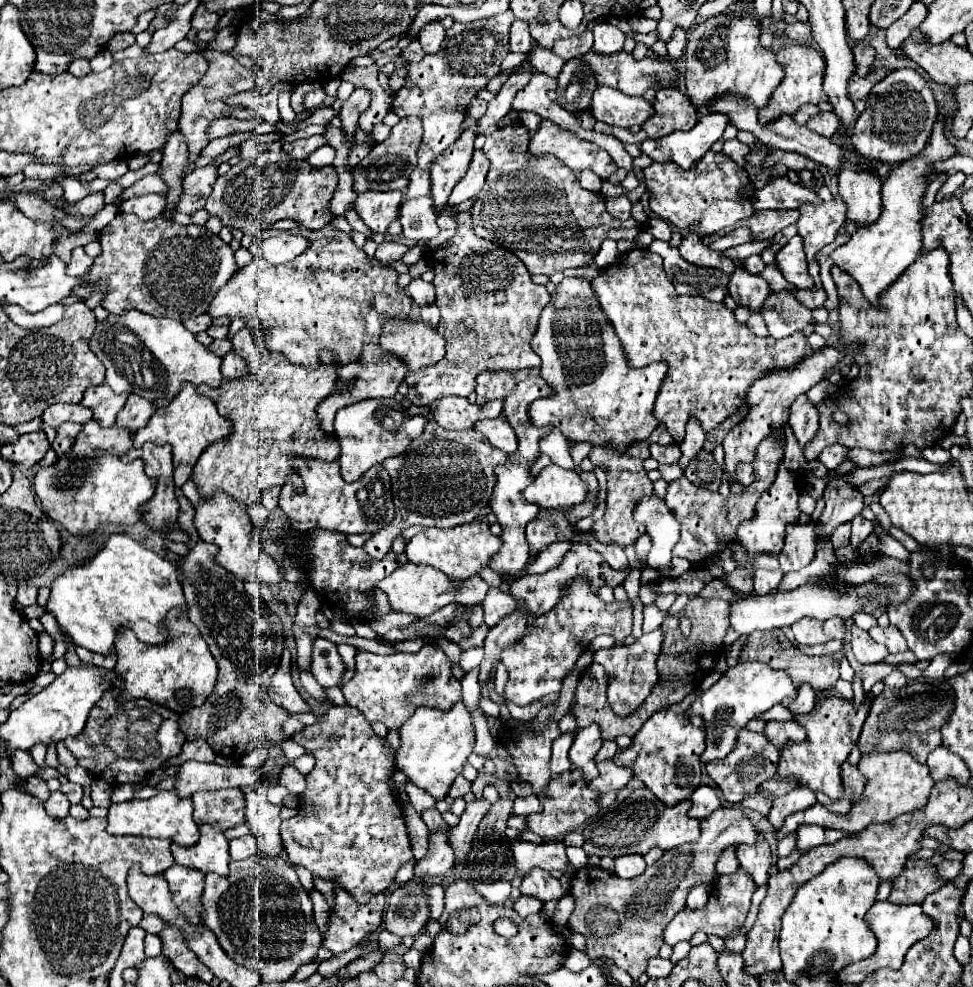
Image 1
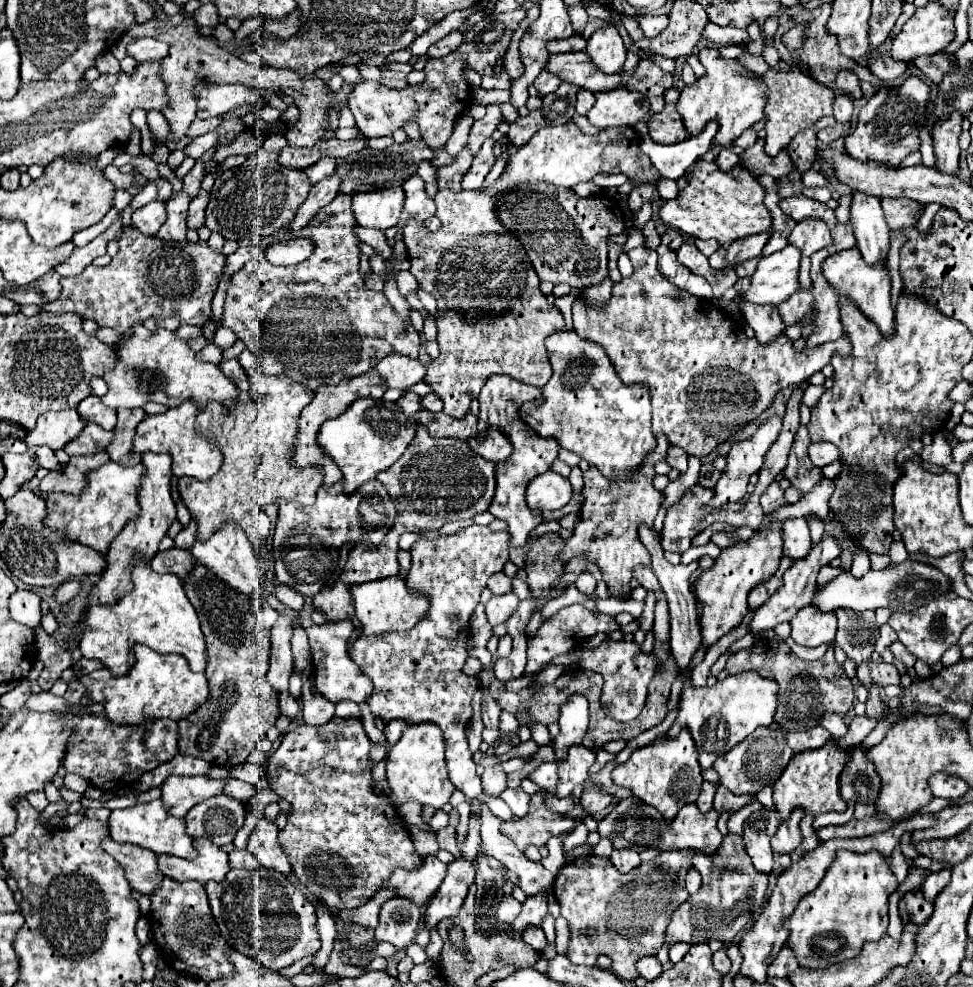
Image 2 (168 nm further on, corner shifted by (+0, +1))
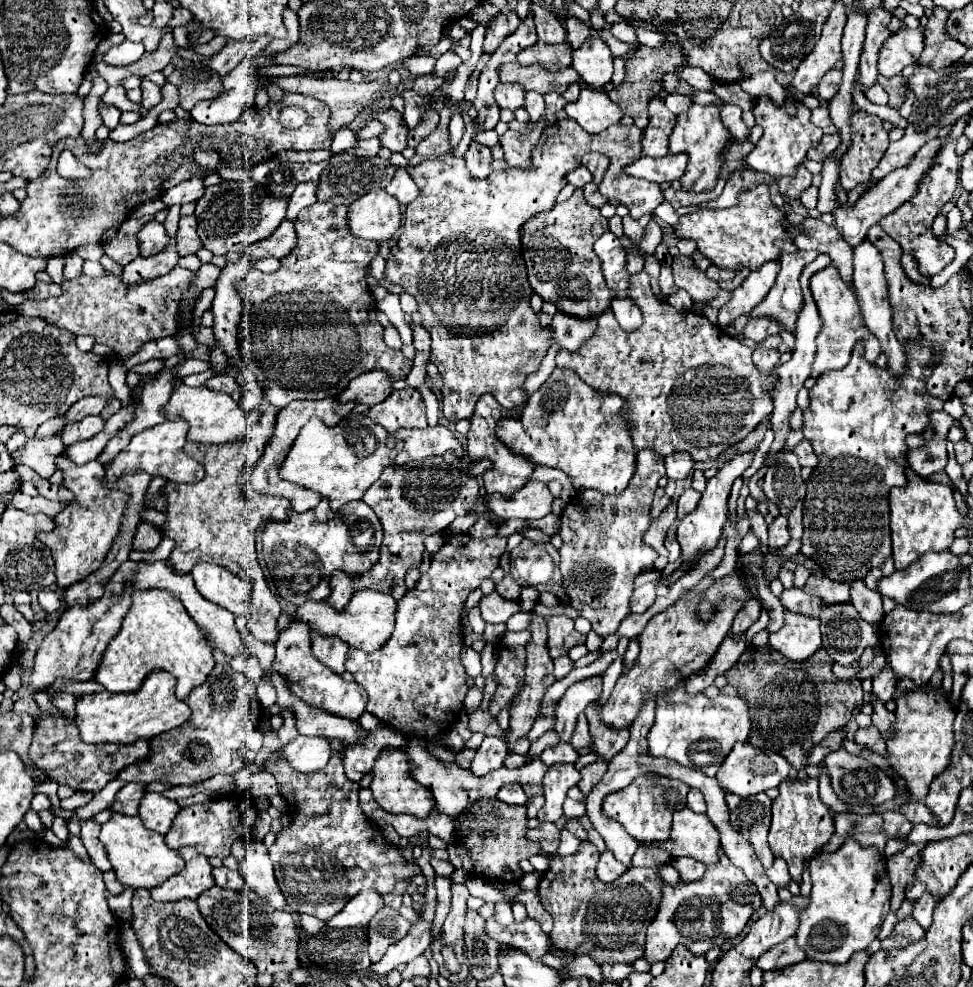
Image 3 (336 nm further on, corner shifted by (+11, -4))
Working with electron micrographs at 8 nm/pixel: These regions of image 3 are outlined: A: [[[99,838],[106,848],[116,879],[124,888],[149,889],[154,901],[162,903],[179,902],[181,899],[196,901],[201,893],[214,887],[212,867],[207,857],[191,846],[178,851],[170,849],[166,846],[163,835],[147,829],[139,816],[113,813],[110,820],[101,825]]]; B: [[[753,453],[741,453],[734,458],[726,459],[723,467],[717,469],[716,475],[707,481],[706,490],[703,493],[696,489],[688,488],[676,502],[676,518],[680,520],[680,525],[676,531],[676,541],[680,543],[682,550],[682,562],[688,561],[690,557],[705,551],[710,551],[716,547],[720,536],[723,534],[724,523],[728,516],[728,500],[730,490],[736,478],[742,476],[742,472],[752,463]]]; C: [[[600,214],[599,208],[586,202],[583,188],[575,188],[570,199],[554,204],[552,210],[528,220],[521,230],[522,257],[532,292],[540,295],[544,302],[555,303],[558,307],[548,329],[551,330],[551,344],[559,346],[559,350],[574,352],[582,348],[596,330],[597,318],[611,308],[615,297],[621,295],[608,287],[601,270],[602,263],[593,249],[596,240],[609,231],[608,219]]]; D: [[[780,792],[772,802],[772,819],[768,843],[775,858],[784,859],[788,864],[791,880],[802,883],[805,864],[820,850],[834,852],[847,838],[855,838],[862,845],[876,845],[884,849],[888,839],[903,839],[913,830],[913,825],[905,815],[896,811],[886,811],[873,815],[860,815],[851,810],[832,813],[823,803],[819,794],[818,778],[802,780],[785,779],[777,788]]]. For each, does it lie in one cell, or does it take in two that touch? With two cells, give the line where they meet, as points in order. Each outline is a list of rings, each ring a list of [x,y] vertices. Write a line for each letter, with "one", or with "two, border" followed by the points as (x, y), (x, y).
A: two, border (178, 851), (184, 866), (150, 890)
B: two, border (702, 493), (697, 505), (681, 521)
C: two, border (557, 311), (561, 310), (578, 318), (593, 318), (596, 320)
D: two, border (833, 813), (834, 830), (826, 843), (825, 849)

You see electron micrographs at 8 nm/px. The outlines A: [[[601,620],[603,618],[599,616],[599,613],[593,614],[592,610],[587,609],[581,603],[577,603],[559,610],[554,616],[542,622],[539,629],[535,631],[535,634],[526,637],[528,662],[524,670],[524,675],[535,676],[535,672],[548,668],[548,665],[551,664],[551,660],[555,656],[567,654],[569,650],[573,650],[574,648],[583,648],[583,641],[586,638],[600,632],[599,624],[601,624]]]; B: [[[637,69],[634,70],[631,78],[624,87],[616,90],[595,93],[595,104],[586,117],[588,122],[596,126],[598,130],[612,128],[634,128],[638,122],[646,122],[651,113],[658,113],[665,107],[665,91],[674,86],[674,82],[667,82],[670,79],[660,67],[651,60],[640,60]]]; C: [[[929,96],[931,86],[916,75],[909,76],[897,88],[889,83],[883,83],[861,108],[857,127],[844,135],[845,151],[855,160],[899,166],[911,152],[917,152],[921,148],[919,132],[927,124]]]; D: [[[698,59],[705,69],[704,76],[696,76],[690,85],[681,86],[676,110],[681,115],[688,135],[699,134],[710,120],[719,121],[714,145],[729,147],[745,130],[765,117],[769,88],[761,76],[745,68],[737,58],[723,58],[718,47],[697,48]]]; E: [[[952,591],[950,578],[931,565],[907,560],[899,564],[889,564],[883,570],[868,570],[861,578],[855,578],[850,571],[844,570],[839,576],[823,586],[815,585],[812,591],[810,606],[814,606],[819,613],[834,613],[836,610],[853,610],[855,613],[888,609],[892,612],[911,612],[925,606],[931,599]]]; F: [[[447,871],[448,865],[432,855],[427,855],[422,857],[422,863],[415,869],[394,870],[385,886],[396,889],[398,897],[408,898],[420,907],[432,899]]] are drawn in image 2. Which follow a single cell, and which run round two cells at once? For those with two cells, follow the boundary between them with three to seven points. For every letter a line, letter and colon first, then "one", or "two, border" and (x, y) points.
A: one
B: two, border (624, 87), (640, 92), (647, 99), (651, 112)
C: one
D: one
E: one
F: one

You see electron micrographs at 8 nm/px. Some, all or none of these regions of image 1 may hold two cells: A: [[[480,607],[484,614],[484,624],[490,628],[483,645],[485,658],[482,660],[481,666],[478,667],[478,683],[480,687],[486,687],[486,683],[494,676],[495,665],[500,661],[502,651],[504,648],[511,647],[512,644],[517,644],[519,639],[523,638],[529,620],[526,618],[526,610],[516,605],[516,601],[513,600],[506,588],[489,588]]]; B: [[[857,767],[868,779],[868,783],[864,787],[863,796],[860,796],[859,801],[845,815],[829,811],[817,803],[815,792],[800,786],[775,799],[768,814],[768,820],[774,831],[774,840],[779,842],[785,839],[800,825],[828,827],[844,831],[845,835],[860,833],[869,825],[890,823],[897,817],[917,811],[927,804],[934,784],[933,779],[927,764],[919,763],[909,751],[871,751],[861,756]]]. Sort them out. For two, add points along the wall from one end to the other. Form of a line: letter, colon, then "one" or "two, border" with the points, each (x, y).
A: two, border (518, 607), (504, 616), (490, 628)
B: two, border (816, 803), (804, 810), (793, 812), (783, 821), (779, 829), (774, 831)

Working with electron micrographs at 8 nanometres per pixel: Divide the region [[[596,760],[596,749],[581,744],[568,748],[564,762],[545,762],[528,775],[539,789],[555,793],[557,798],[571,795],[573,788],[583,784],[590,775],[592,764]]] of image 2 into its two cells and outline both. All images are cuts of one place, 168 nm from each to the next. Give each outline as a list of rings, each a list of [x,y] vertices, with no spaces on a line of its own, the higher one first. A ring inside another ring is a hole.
[[[583,743],[569,747],[567,759],[558,762],[558,784],[554,792],[555,796],[565,798],[571,795],[573,788],[587,780],[595,760],[596,749],[583,746]]]
[[[545,762],[528,775],[539,786],[539,789],[554,793],[558,784],[558,763]]]

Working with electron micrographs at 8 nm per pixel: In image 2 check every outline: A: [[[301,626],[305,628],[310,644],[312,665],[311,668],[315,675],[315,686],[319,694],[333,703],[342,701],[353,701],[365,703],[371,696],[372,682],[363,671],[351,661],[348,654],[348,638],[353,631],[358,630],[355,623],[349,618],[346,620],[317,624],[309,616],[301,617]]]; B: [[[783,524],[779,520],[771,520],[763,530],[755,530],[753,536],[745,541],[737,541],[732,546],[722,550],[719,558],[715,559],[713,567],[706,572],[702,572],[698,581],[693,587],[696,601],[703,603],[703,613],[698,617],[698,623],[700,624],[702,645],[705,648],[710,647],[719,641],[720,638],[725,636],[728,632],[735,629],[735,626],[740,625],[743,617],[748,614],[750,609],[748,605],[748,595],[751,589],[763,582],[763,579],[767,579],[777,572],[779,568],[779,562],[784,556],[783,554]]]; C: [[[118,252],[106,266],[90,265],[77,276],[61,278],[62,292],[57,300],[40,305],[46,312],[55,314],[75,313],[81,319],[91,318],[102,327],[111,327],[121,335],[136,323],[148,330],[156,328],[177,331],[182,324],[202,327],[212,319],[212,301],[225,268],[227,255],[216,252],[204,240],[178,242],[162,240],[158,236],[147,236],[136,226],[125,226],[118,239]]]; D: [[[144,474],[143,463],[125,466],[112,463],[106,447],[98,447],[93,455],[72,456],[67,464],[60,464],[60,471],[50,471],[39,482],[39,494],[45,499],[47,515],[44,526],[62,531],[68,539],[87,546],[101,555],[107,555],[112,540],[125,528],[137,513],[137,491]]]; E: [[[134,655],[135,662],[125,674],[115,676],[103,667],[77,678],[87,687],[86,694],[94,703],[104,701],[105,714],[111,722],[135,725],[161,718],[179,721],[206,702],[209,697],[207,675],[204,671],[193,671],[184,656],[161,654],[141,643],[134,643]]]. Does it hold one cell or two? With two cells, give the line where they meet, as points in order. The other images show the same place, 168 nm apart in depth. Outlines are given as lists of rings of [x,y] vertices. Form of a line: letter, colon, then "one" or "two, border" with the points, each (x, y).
A: one
B: one
C: one
D: two, border (110, 462), (91, 470), (85, 476), (85, 485), (78, 493), (47, 491), (42, 494)
E: one

